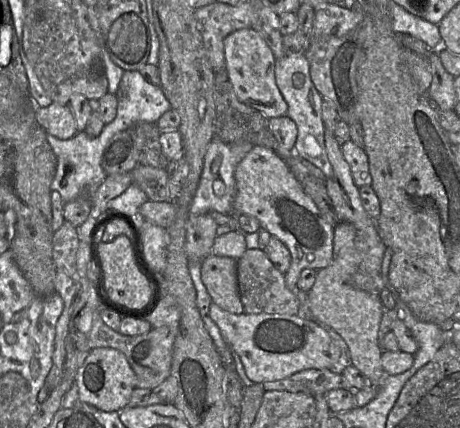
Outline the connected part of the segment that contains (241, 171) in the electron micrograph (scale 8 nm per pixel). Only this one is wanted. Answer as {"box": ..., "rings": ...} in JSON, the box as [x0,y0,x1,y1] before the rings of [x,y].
{"box":[232,146,334,292],"rings":[[[254,146],[235,169],[236,195],[232,213],[251,215],[257,218],[261,228],[281,240],[289,249],[291,266],[285,274],[288,289],[297,292],[300,274],[305,269],[318,271],[327,267],[334,259],[334,226],[318,209],[314,201],[304,192],[285,159],[274,150]]]}

